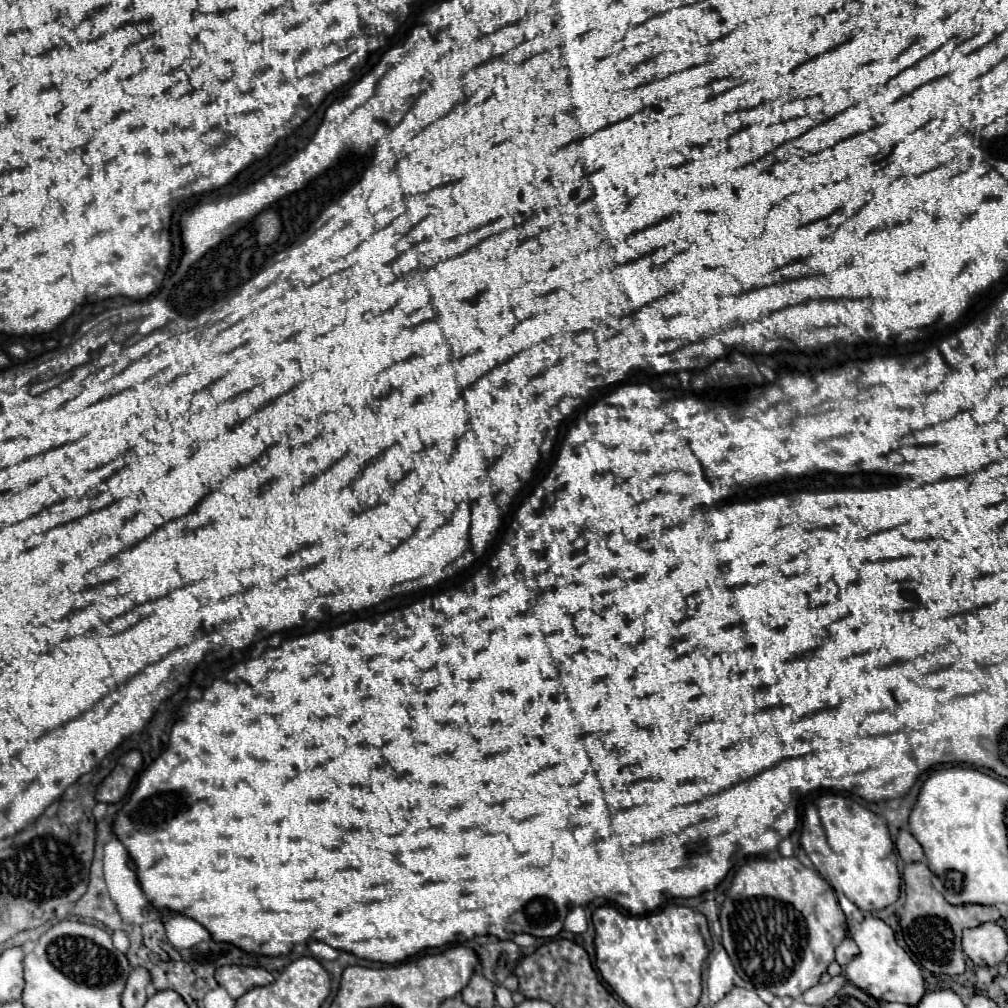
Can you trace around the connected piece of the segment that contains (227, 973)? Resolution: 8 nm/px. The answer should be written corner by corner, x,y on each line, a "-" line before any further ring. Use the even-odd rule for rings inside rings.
220,966
216,970
216,982
236,1000
256,986
272,984
274,976
258,966

